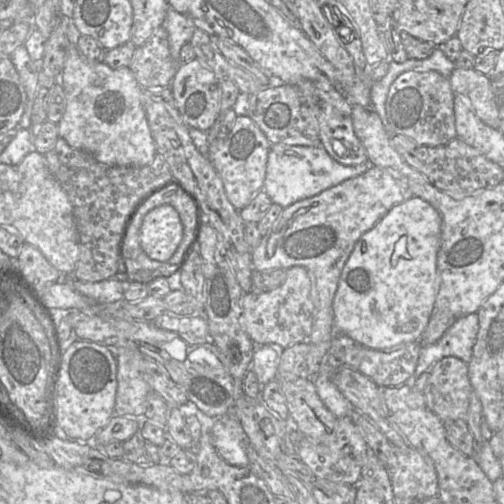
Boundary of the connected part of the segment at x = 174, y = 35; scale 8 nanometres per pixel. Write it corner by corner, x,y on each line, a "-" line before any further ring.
169,6
163,25
168,32
170,54
180,64
180,51
184,44
189,43
197,29
192,19
178,13

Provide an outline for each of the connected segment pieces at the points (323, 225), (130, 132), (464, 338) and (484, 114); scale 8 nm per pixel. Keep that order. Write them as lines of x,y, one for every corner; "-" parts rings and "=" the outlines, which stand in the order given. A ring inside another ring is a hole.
371,166
365,173
350,178
336,186
322,191
316,196
308,197
293,203
282,210
279,219
262,237
260,244
252,250
252,265
255,270
289,269
293,266
303,266
308,270
312,288
311,299
314,304
314,319
308,342
311,350
307,356
306,377
314,378
325,360
336,334
333,317
333,301
339,279
356,242
370,230
394,205
413,197
406,179
398,172
378,166
=
72,18
66,21
69,45
64,68
58,78
58,83
61,83
65,92
65,111
57,123
59,137
72,148
90,153
105,165
143,167
151,164
157,151
144,109
143,88
129,67
112,69
104,62
86,59
77,46
81,34
72,23
=
478,312
457,318
436,343
421,347
414,373
416,379
448,356
457,357
468,364
472,357
478,331
=
456,67
449,82
455,94
462,94
470,100
478,118
491,128
500,128
499,109
487,75
474,68

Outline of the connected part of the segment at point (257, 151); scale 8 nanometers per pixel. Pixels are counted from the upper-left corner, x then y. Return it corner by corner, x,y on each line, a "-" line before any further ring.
237,116
231,132
225,138
217,138
209,144
207,157
219,174
227,198
238,211
249,205
253,197
263,189
268,153
271,144
265,134
249,116

